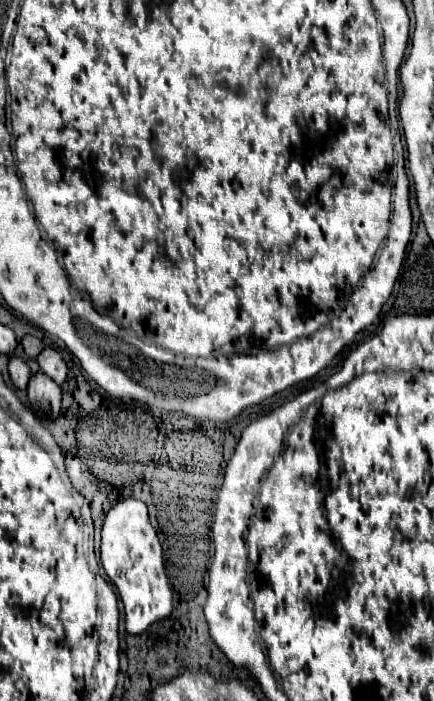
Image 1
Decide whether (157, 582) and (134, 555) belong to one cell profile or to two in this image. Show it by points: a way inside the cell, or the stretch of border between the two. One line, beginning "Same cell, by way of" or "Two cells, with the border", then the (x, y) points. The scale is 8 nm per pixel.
Same cell, by way of (156, 582), (149, 562), (141, 548)

